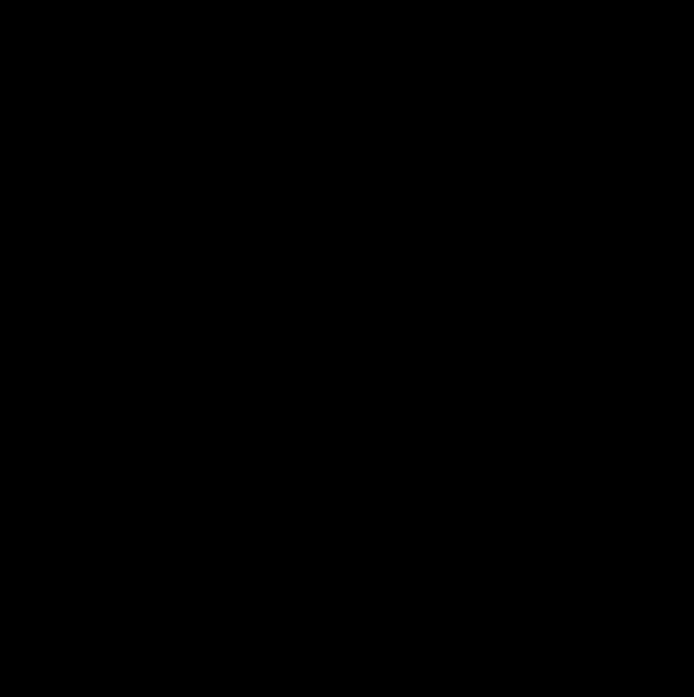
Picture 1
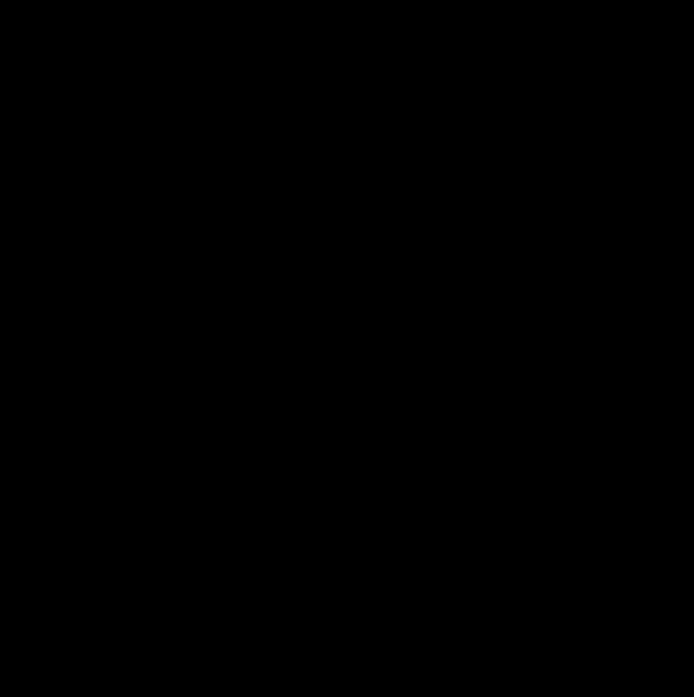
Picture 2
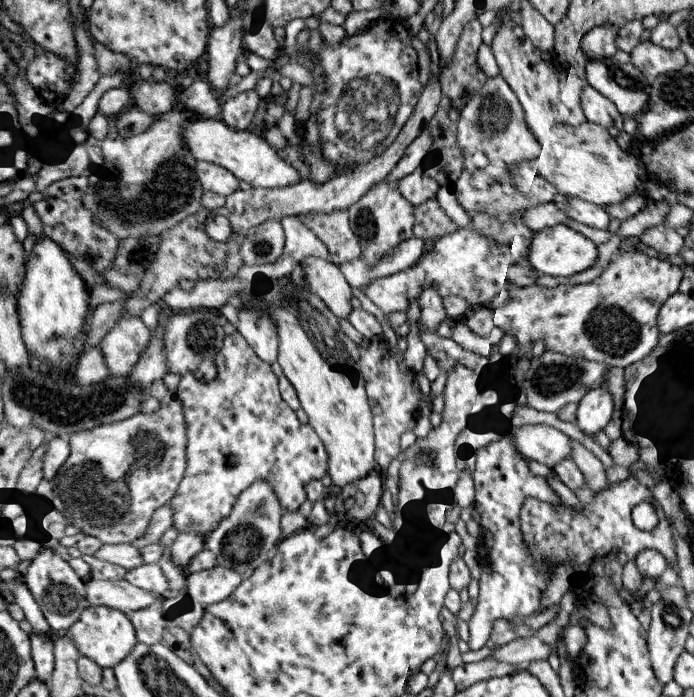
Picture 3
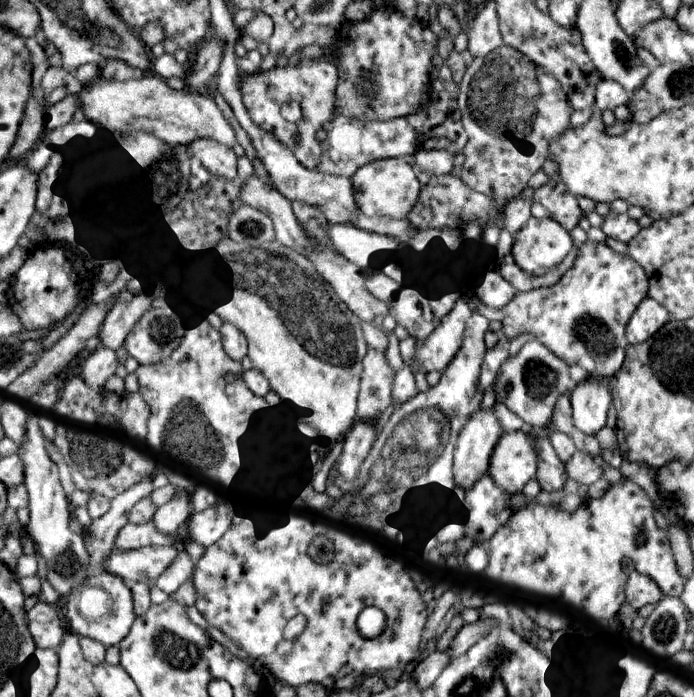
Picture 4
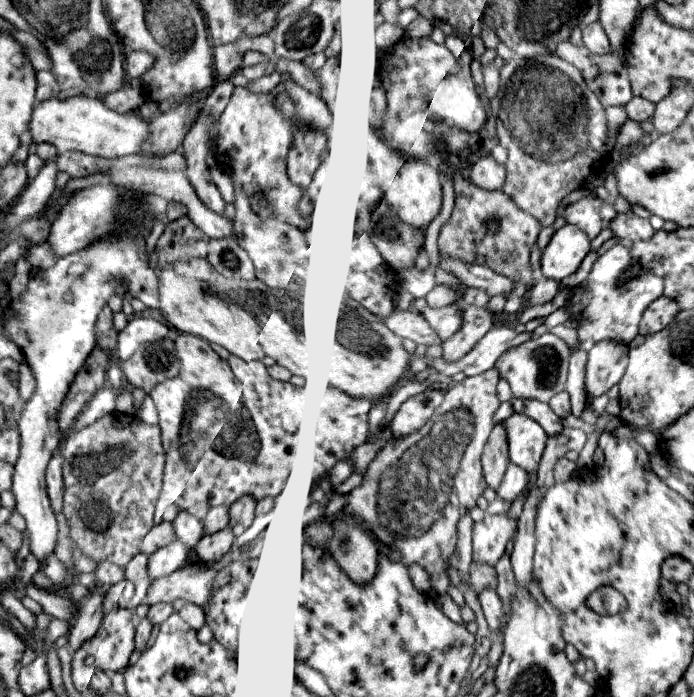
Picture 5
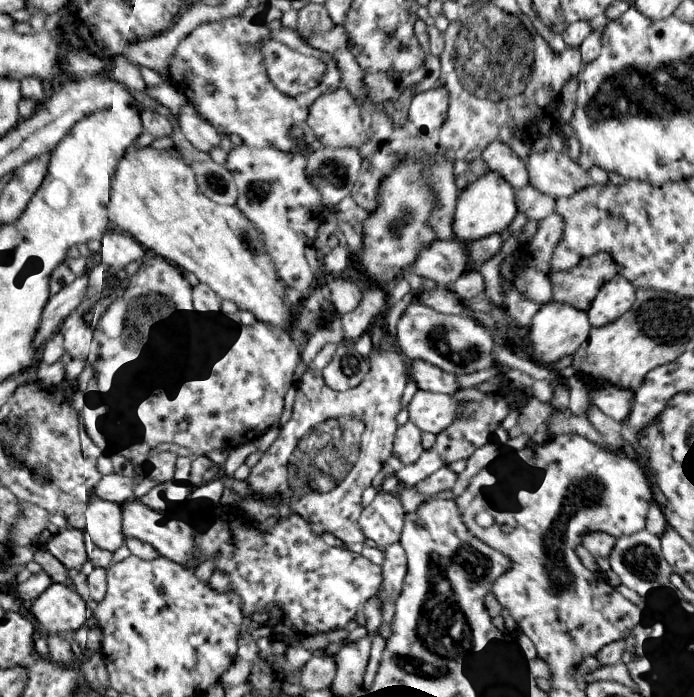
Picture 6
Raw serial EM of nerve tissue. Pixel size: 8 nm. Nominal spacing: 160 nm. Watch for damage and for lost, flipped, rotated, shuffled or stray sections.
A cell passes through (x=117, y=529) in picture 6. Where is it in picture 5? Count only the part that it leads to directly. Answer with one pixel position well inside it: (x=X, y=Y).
(x=169, y=559)

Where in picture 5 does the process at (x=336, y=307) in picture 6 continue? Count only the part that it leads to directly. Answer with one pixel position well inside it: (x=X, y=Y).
(x=408, y=325)

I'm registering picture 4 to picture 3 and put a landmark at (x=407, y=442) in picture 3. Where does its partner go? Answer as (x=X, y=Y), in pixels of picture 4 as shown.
(x=400, y=417)

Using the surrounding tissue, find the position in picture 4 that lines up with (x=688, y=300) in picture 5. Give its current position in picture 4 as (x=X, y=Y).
(x=667, y=308)

